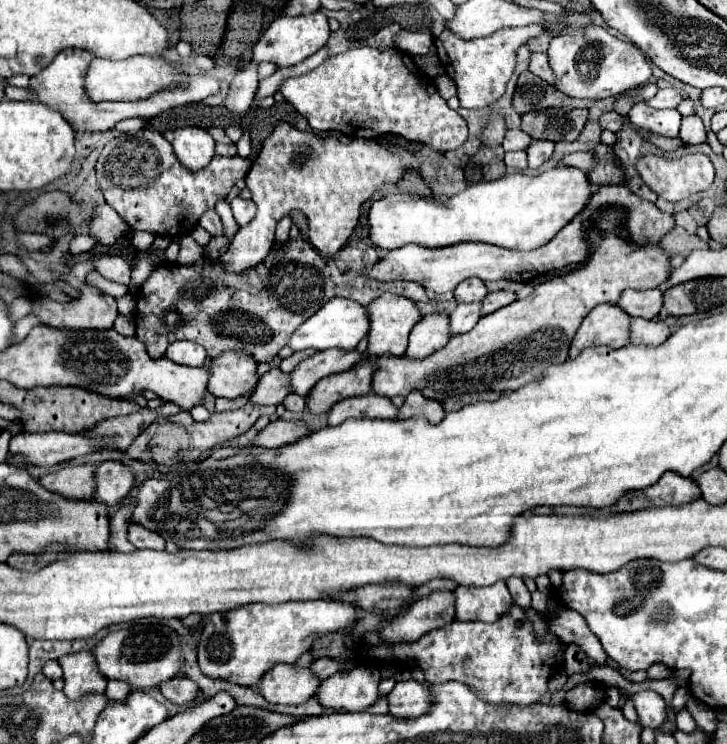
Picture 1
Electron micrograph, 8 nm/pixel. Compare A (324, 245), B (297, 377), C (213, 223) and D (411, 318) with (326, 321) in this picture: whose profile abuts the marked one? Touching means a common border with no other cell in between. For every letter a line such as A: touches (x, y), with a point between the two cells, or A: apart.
A: apart
B: touches (335, 348)
C: apart
D: touches (367, 320)

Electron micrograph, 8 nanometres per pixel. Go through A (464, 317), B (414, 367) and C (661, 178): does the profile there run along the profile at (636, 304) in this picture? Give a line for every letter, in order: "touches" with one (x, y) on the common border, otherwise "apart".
A: apart
B: touches (635, 289)
C: apart

